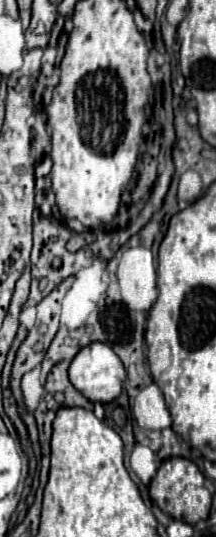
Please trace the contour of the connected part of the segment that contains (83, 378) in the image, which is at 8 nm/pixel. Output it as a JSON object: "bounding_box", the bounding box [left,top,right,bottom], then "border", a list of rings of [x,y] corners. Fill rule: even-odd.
{"bounding_box":[69,343,125,403],"border":[[[89,343],[71,361],[69,379],[89,401],[111,403],[123,389],[125,367],[107,343]]]}

